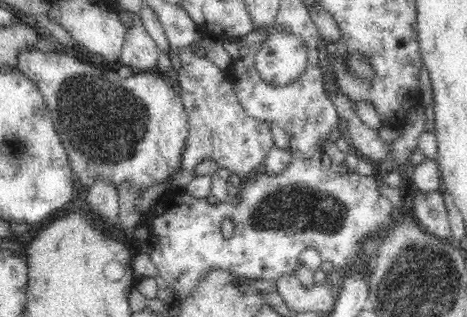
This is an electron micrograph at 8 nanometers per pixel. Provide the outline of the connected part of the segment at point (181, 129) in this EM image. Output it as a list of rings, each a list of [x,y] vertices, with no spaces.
[[[25,49],[19,53],[17,68],[37,85],[45,98],[72,170],[85,187],[92,186],[97,179],[105,178],[117,189],[127,183],[142,193],[148,187],[169,178],[177,169],[186,147],[189,122],[182,98],[175,95],[163,75],[145,70],[122,79],[115,67],[84,63],[65,53],[43,53],[38,49]]]

